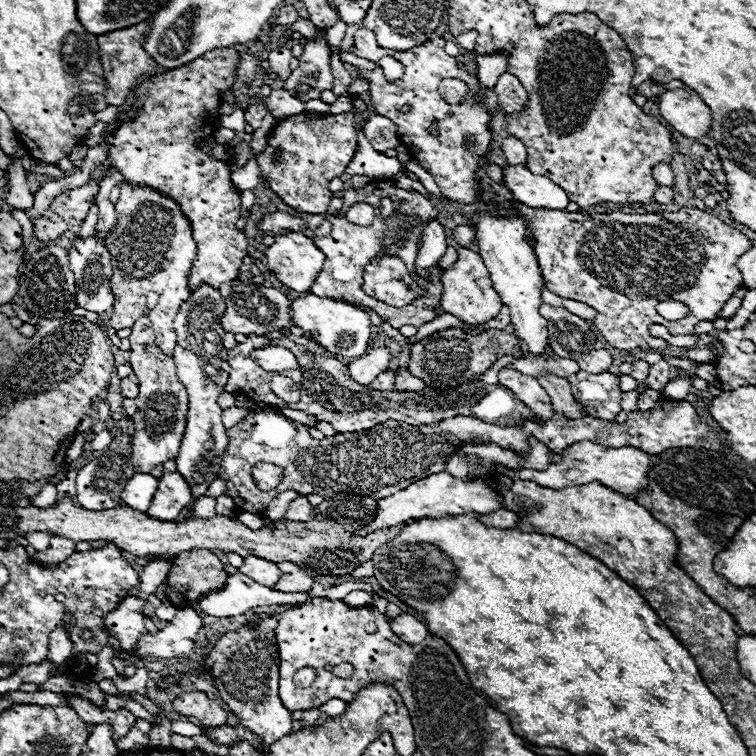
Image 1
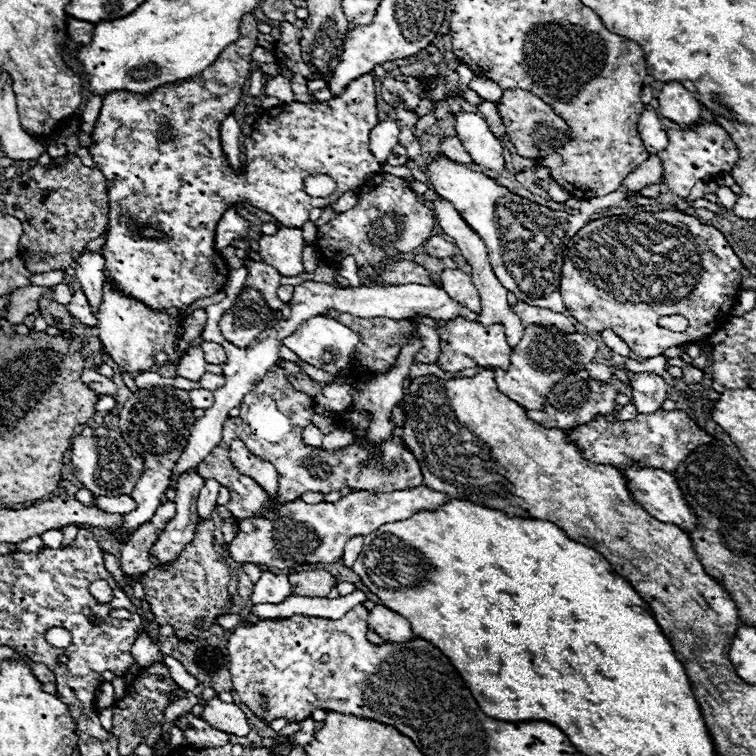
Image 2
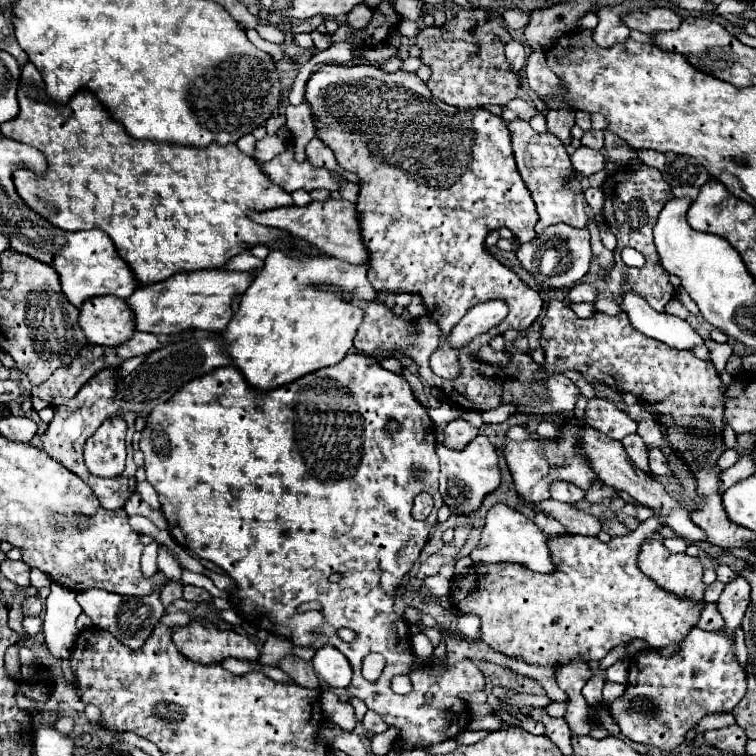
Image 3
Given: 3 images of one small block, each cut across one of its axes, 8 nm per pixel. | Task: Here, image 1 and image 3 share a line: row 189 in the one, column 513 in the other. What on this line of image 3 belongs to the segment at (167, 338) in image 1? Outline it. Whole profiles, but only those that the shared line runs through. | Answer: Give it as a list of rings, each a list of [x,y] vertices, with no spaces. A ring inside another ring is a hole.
[[[514,120],[508,122],[508,128],[512,132],[512,146],[514,146],[514,156],[518,164],[518,172],[522,180],[526,182],[532,200],[538,208],[540,220],[536,222],[536,234],[542,234],[548,226],[564,222],[574,228],[584,228],[588,224],[588,216],[584,212],[584,194],[580,182],[574,178],[572,182],[566,182],[566,176],[574,174],[570,156],[564,148],[562,142],[558,142],[550,132],[538,134],[532,130],[532,126],[524,120]]]

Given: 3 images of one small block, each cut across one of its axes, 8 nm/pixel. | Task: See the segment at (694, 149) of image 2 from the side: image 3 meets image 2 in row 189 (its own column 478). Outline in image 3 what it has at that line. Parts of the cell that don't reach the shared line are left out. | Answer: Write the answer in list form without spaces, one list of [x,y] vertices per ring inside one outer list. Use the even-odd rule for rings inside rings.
[[[348,354],[342,362],[322,368],[318,372],[306,374],[282,388],[274,388],[270,392],[260,392],[256,388],[252,388],[250,384],[246,384],[242,372],[238,372],[234,366],[226,366],[226,368],[216,368],[214,372],[208,372],[206,376],[194,378],[190,380],[190,384],[184,384],[166,404],[158,404],[158,408],[154,408],[154,412],[150,412],[150,416],[146,418],[146,426],[142,430],[142,440],[140,440],[140,450],[144,452],[144,468],[146,468],[146,478],[148,482],[156,488],[160,502],[162,502],[162,514],[168,520],[168,530],[174,536],[174,540],[198,554],[204,560],[210,560],[214,564],[218,564],[220,568],[224,568],[234,580],[238,590],[232,594],[232,598],[236,600],[238,610],[242,612],[240,616],[262,630],[268,630],[276,636],[284,636],[288,638],[292,644],[296,646],[310,646],[314,650],[330,644],[336,646],[348,660],[352,666],[352,682],[346,688],[346,692],[350,696],[360,698],[368,710],[374,710],[376,714],[382,716],[382,720],[388,726],[394,726],[398,730],[398,736],[392,744],[394,750],[428,750],[444,740],[450,738],[458,738],[470,722],[470,712],[466,708],[466,702],[458,696],[460,692],[480,692],[486,688],[486,678],[484,674],[476,668],[476,664],[470,658],[464,658],[456,664],[424,664],[424,666],[416,666],[414,660],[414,652],[412,652],[412,644],[410,640],[400,640],[398,636],[398,624],[402,622],[402,616],[398,616],[394,612],[394,590],[398,588],[400,580],[404,578],[404,574],[410,572],[412,564],[416,562],[420,550],[424,548],[432,526],[436,524],[436,512],[440,508],[440,492],[438,492],[438,476],[440,476],[440,464],[438,464],[438,456],[436,456],[436,432],[434,432],[434,422],[430,420],[430,416],[426,414],[426,408],[414,398],[412,388],[408,384],[408,380],[402,374],[390,372],[386,368],[382,368],[372,356],[364,356],[364,354]],[[394,418],[400,422],[400,430],[394,434],[384,434],[384,424]],[[420,492],[430,492],[434,498],[434,508],[430,512],[430,516],[424,522],[418,522],[412,518],[412,500],[420,494]],[[340,572],[344,578],[338,584],[332,584],[328,578],[330,574]],[[340,628],[352,628],[358,638],[354,642],[344,642],[338,636]],[[312,630],[320,630],[322,638],[314,640],[310,636]],[[370,652],[380,652],[386,658],[386,668],[382,672],[382,676],[376,682],[370,682],[362,676],[362,658]],[[396,674],[406,674],[410,676],[414,690],[408,696],[398,696],[390,690],[390,680]],[[432,692],[434,700],[426,702],[424,694]]]

